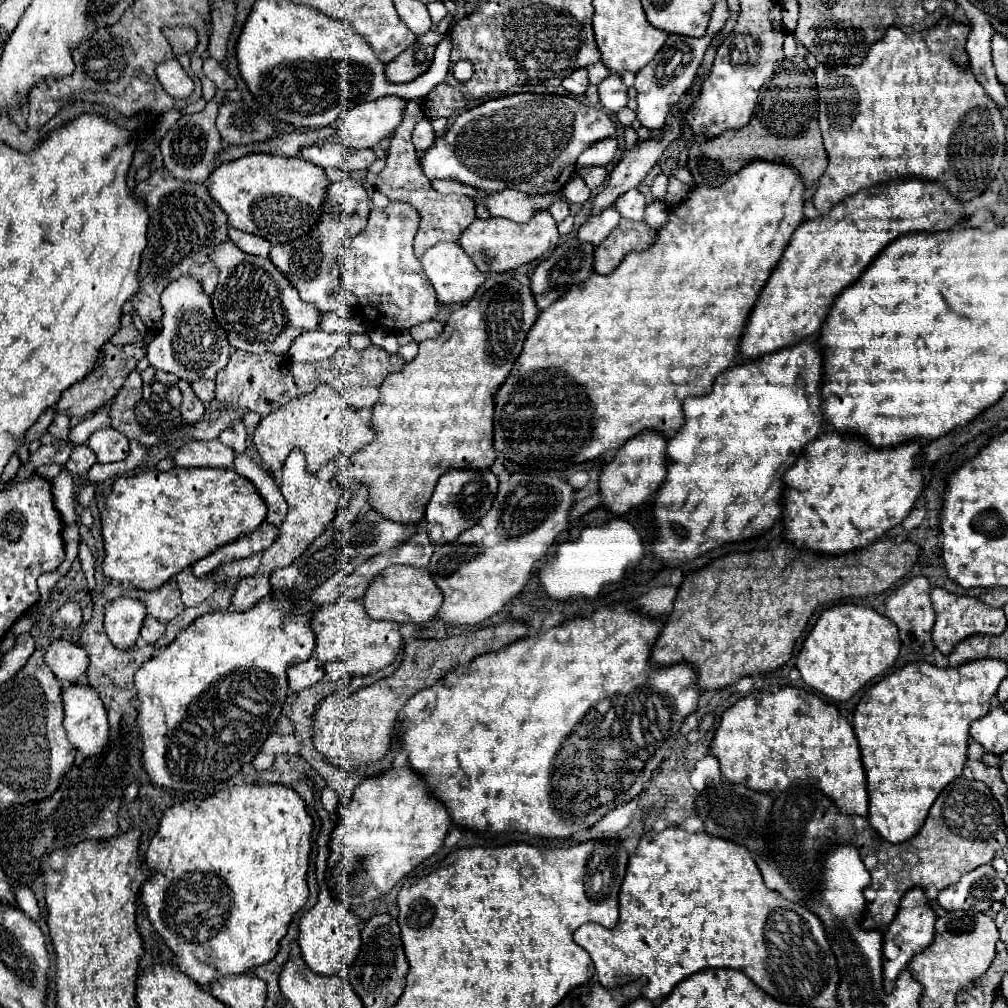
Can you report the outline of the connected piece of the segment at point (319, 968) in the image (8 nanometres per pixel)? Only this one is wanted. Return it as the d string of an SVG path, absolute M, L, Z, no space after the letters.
M322 886L320 896L314 908L310 908L302 920L300 920L300 936L298 946L302 950L302 958L308 964L308 968L316 974L338 974L344 970L350 970L360 954L360 918L346 910L342 904L334 902L328 894L328 890Z

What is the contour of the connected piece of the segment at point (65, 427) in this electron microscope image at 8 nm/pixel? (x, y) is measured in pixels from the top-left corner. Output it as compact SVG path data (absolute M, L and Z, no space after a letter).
M56 414L52 424L48 426L48 434L52 434L58 440L66 440L68 432L70 432L70 418L64 414Z

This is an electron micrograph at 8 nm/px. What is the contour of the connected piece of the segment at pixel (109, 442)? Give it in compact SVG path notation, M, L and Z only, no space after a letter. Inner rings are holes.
M104 428L88 438L88 448L94 450L98 462L118 462L128 456L128 438L114 428Z

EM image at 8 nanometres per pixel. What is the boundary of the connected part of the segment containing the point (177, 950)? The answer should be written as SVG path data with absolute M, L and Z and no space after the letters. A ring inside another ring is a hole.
M264 782L264 784L234 784L226 790L216 792L210 798L180 802L180 804L176 804L176 806L172 806L164 812L164 816L160 818L158 832L150 840L150 846L146 850L146 864L154 874L144 884L140 898L142 898L142 904L146 906L146 910L148 910L148 918L150 918L152 926L164 938L164 942L170 946L170 950L176 954L176 964L178 964L180 972L184 972L196 984L206 986L206 984L210 984L210 980L216 980L216 978L228 976L228 974L244 974L250 968L266 964L268 960L274 958L274 954L278 952L278 942L284 938L290 920L308 900L306 872L308 872L308 858L310 858L310 850L312 850L312 830L314 830L314 822L312 822L310 814L306 812L304 798L284 784L268 784L268 782ZM212 918L226 918L226 922L210 938Z

